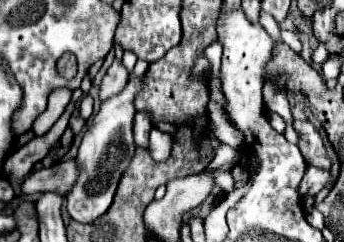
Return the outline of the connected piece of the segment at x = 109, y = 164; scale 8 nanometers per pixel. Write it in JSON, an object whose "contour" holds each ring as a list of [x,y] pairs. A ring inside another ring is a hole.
{"contour":[[[138,61],[134,67],[134,77],[128,81],[126,89],[120,95],[114,95],[112,99],[104,101],[98,115],[94,115],[86,139],[82,139],[78,149],[78,165],[80,165],[80,177],[72,191],[68,193],[68,213],[74,221],[90,223],[104,215],[114,199],[114,191],[118,187],[118,181],[122,177],[122,171],[128,167],[132,155],[134,155],[134,139],[132,139],[132,121],[134,121],[134,95],[140,91],[140,77],[146,73],[148,63]]]}

